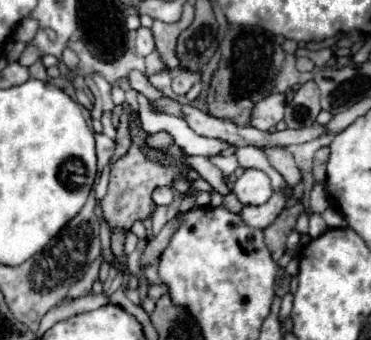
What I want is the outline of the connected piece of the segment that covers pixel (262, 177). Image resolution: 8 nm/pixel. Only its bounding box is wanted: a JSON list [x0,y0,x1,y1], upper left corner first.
[232,169,272,205]

